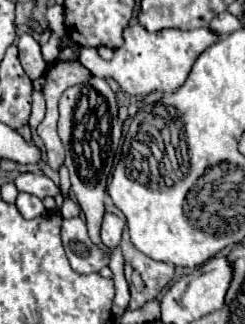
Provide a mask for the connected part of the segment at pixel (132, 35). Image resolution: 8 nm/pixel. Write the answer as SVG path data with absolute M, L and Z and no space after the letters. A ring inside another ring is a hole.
M139 24L127 26L123 32L123 46L115 50L113 60L105 62L99 58L95 48L83 48L79 62L93 74L101 78L115 78L123 92L143 98L151 92L175 92L187 78L193 62L197 60L197 54L201 54L205 48L215 44L219 40L219 34L215 34L211 28L195 28L195 30L179 30L179 28L167 28L159 32L147 32Z

